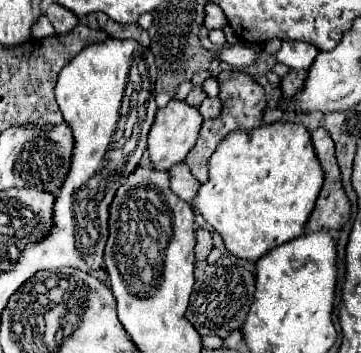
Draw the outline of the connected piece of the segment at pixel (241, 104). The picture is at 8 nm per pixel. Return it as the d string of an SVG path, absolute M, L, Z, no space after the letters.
M227 70L227 72L221 72L217 76L217 82L219 82L219 94L217 98L221 100L221 114L217 118L211 118L211 120L205 120L203 126L201 126L201 132L199 132L199 140L195 144L195 148L191 148L191 152L187 154L187 164L193 172L193 176L199 180L199 184L203 184L207 180L207 166L209 166L209 158L211 154L215 152L217 144L231 132L231 130L253 130L257 126L261 126L263 122L263 110L265 110L265 90L261 84L255 82L253 76L245 74L245 72L239 72L239 70Z

